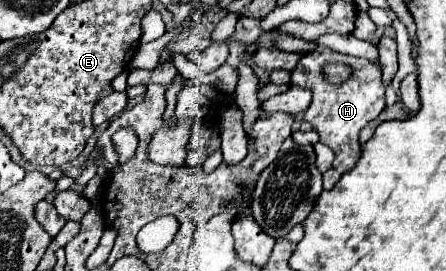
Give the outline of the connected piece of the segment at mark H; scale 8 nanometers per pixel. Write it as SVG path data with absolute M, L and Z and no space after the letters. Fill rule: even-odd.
M316 48L308 54L304 54L300 58L300 62L296 64L296 68L290 74L290 84L292 86L300 86L300 88L308 88L312 90L312 102L314 102L314 112L306 112L304 114L304 122L312 124L314 130L320 134L320 142L330 146L336 154L334 164L328 172L324 172L324 190L330 190L346 172L350 172L358 158L360 158L360 144L358 144L358 134L360 130L372 122L374 118L378 118L378 114L384 110L386 102L384 102L384 88L382 88L382 68L380 64L366 60L366 58L356 58L356 56L348 56L348 54L340 54L340 52L332 52L330 48ZM326 62L342 62L342 64L350 64L354 68L352 78L340 86L328 86L322 80L322 66Z

